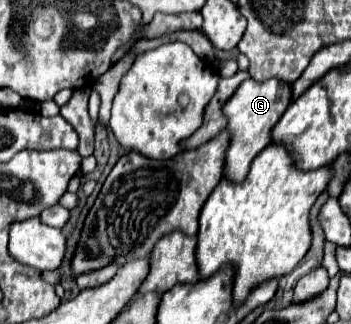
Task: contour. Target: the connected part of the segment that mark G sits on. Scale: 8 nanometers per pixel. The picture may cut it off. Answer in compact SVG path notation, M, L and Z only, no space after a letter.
M247 79L233 93L233 97L227 99L227 103L223 105L223 115L227 117L225 131L229 131L231 139L225 151L225 169L223 169L225 179L229 179L231 183L241 183L245 179L255 155L271 143L271 127L281 119L289 103L291 103L289 85L281 83L279 79L269 79L265 83L255 83L253 79Z

